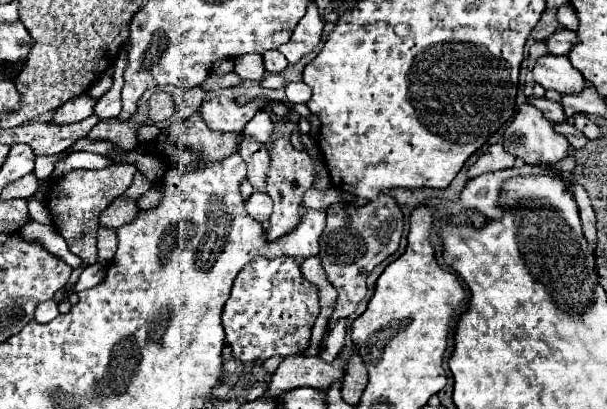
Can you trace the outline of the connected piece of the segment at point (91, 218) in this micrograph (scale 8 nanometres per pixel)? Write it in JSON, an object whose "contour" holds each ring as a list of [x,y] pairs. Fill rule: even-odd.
{"contour":[[[111,165],[101,171],[87,171],[87,169],[75,169],[63,177],[51,177],[49,189],[43,197],[53,227],[57,233],[67,241],[67,247],[71,253],[75,253],[85,265],[97,263],[97,229],[99,229],[99,215],[113,201],[113,197],[123,195],[123,191],[131,185],[135,175],[133,165]]]}

